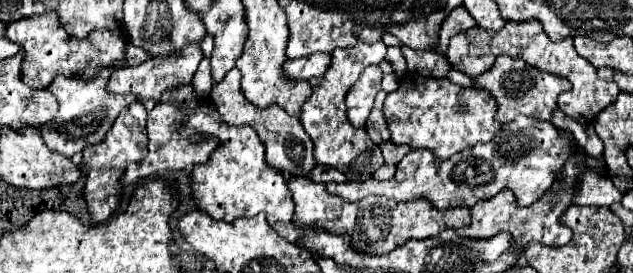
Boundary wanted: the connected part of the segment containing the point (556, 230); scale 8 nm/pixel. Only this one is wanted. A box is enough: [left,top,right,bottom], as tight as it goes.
[458,160,578,250]

